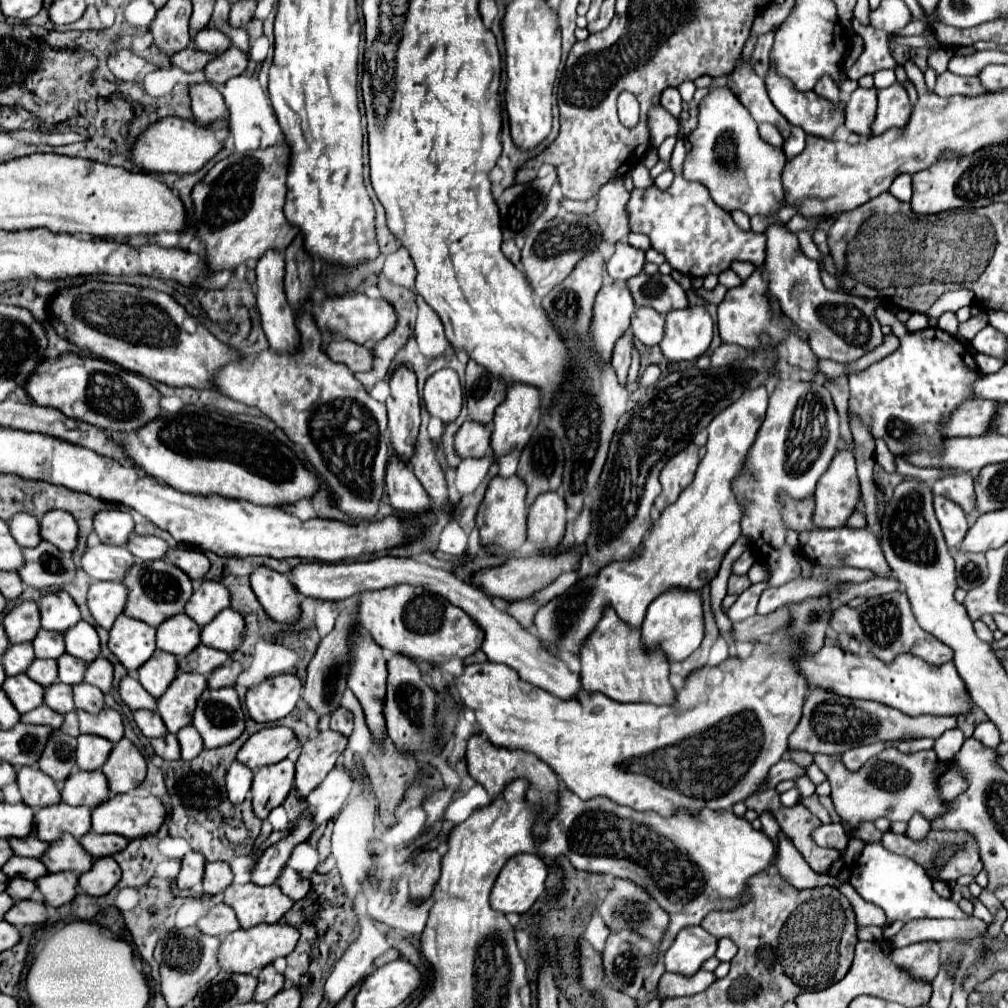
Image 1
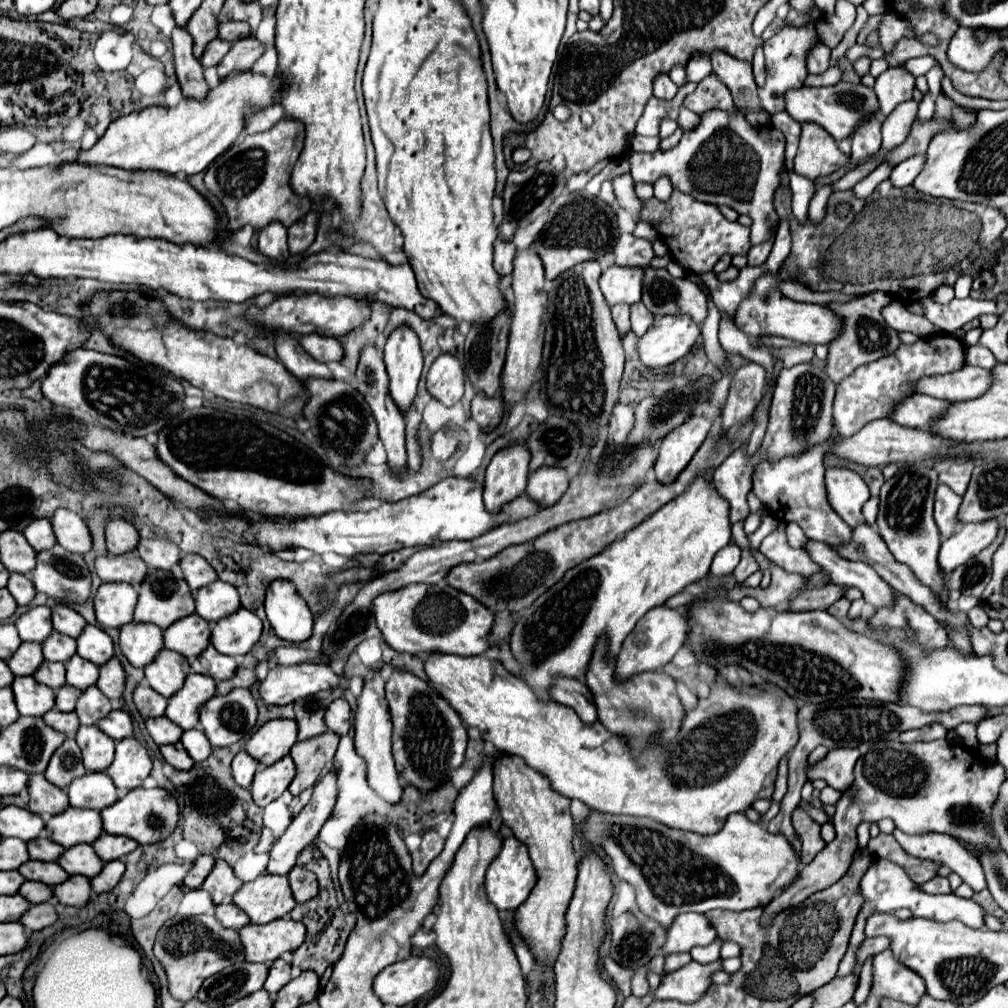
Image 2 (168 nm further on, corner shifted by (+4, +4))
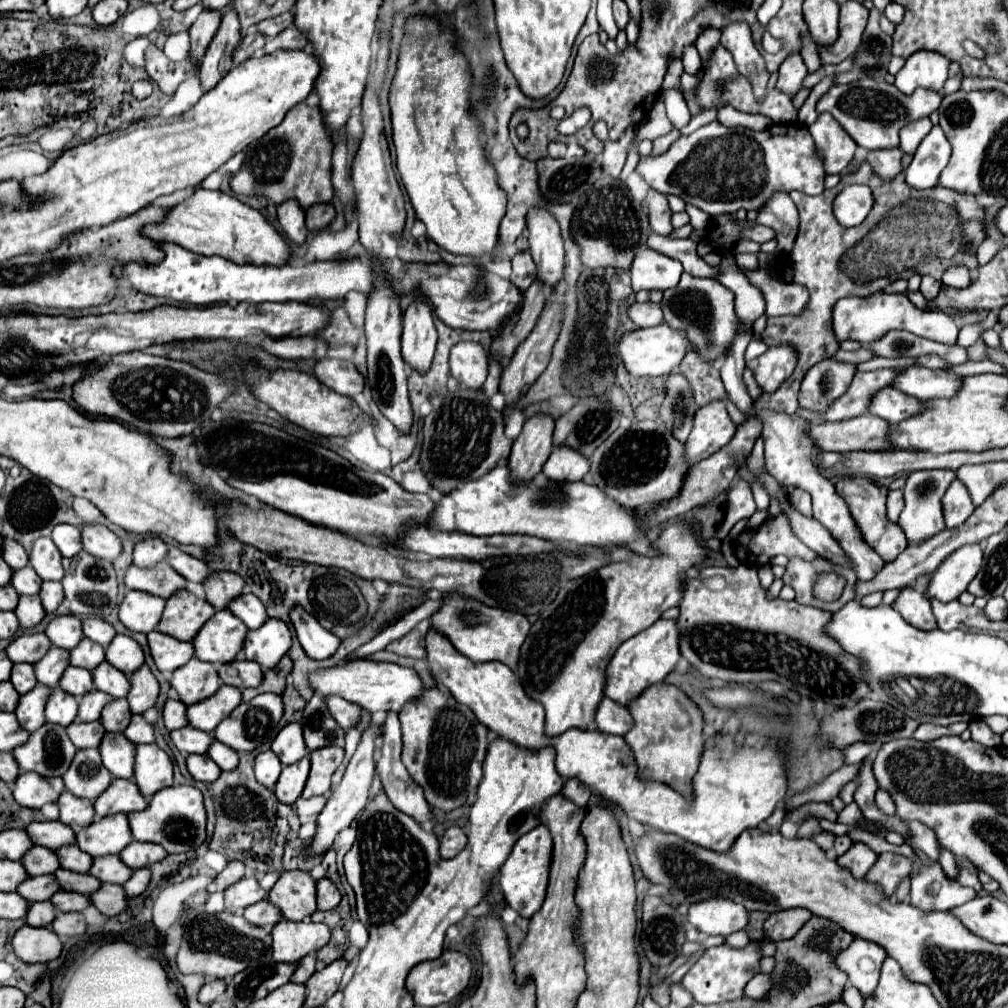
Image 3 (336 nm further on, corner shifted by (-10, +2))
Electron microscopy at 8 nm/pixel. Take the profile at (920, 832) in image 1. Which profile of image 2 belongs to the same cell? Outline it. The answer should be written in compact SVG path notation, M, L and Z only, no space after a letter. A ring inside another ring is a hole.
M895 830L893 836L903 846L905 852L909 852L911 856L917 856L917 858L935 860L935 862L951 868L975 892L981 892L987 886L979 860L973 858L967 850L963 850L959 846L959 842L953 840L951 836L945 836L939 832L925 832L925 836L909 836L901 830Z

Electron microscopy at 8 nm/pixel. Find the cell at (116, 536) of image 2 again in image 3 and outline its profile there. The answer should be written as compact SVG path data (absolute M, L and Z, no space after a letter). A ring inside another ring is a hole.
M147 536L143 538L137 546L135 546L135 552L133 552L133 564L135 566L141 566L141 568L151 568L155 566L157 562L165 560L167 556L167 550L169 546L161 540L161 538L153 538L153 536Z

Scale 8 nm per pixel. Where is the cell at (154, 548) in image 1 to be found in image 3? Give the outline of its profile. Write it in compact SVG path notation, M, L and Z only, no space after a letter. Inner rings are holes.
M169 548L169 554L167 554L167 562L179 572L179 574L183 574L189 582L205 582L207 578L209 578L209 574L211 574L211 570L209 570L209 566L205 564L205 562L201 562L201 560L197 560L197 558L193 558L193 556L189 556L189 554L185 554L185 552L181 552L179 548Z

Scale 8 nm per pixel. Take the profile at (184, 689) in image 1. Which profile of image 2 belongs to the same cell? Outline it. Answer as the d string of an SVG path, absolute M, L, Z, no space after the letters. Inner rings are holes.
M191 672L185 678L183 688L169 698L165 716L183 730L195 728L199 722L199 708L213 694L215 694L215 680L211 676L201 676Z

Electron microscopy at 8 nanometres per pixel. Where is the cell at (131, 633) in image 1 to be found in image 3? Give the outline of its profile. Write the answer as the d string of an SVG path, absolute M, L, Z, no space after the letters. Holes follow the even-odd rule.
M159 630L149 632L147 638L149 638L151 656L163 674L177 670L179 666L185 666L195 656L193 642L181 642Z

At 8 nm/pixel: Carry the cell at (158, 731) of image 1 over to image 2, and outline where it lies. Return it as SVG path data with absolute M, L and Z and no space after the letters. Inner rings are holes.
M159 716L159 718L145 718L145 726L147 732L151 734L151 738L155 740L155 744L175 744L179 742L183 730L173 724L167 716Z

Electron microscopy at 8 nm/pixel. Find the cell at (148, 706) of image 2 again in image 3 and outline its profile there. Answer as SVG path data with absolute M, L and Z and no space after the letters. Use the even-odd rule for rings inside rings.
M167 700L165 708L163 708L163 720L165 720L165 726L169 732L185 728L189 724L187 722L187 706L179 700Z

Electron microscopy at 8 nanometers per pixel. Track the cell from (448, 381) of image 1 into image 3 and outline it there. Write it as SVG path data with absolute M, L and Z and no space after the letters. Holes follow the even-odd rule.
M457 342L449 364L451 374L469 388L481 388L489 372L489 356L479 342Z

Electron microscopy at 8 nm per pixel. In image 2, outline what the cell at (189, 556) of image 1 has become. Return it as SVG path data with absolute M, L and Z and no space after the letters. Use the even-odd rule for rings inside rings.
M185 554L181 558L179 566L181 566L183 576L185 576L185 580L193 592L197 592L201 586L207 586L207 584L217 580L217 572L199 554Z

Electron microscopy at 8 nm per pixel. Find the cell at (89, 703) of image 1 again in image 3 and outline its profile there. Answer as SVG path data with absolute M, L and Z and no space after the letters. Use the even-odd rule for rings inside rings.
M113 700L109 706L105 706L101 722L107 732L123 732L131 722L131 710L127 706L127 700Z

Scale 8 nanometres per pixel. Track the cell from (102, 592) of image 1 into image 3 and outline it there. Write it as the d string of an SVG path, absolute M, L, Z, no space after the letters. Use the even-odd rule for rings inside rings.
M131 590L131 592L127 592L127 596L119 608L119 620L131 632L149 634L151 630L157 628L163 608L165 608L163 598L155 598L153 594L143 594L143 592Z

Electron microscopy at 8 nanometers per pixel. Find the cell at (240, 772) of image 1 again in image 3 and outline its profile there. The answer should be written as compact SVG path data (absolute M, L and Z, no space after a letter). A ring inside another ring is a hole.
M271 750L261 752L261 754L255 758L255 776L257 776L257 780L259 780L263 786L267 786L267 788L273 788L273 786L275 786L279 774L281 774L281 768L283 768L283 766L281 766L279 758L277 758Z

